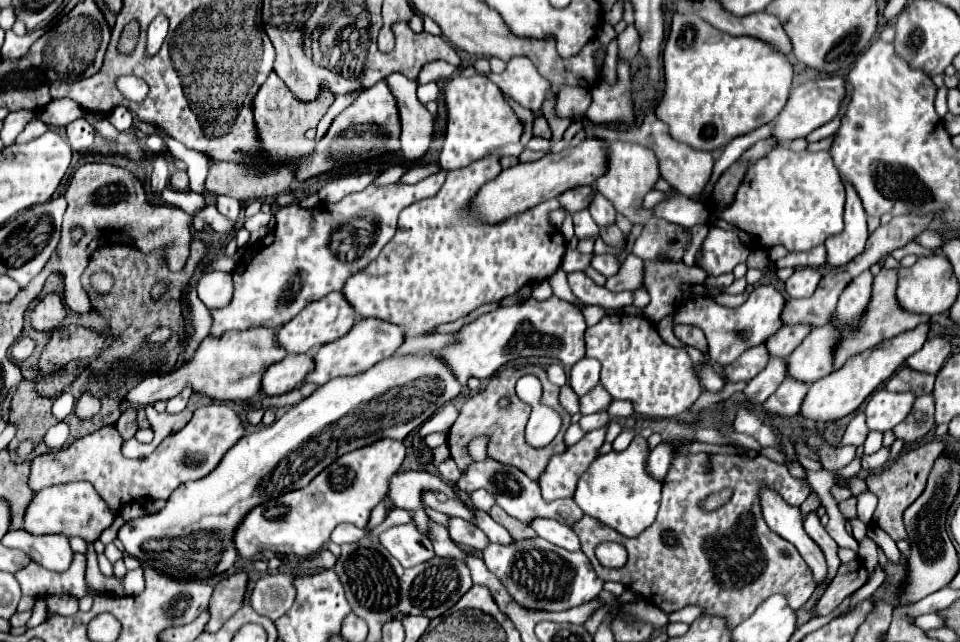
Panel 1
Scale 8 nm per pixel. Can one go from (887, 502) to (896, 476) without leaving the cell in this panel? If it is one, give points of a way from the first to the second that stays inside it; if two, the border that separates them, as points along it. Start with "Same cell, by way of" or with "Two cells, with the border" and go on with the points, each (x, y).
Same cell, by way of (892, 489)

